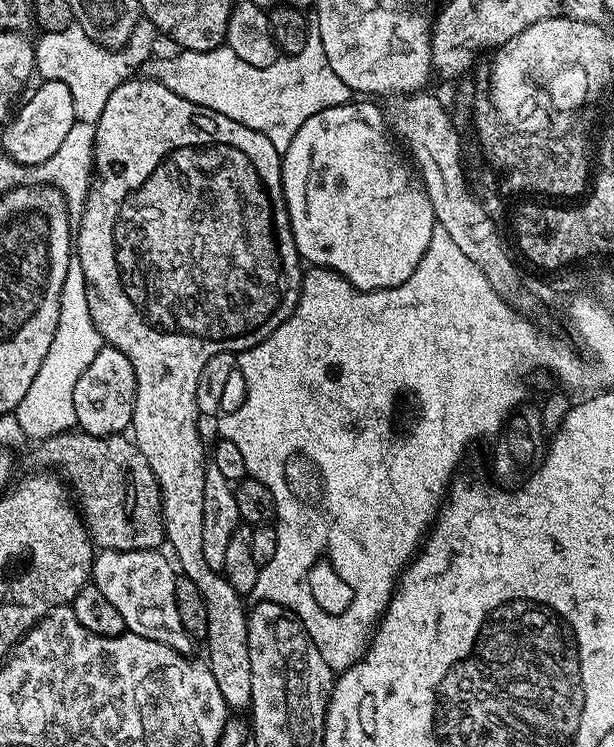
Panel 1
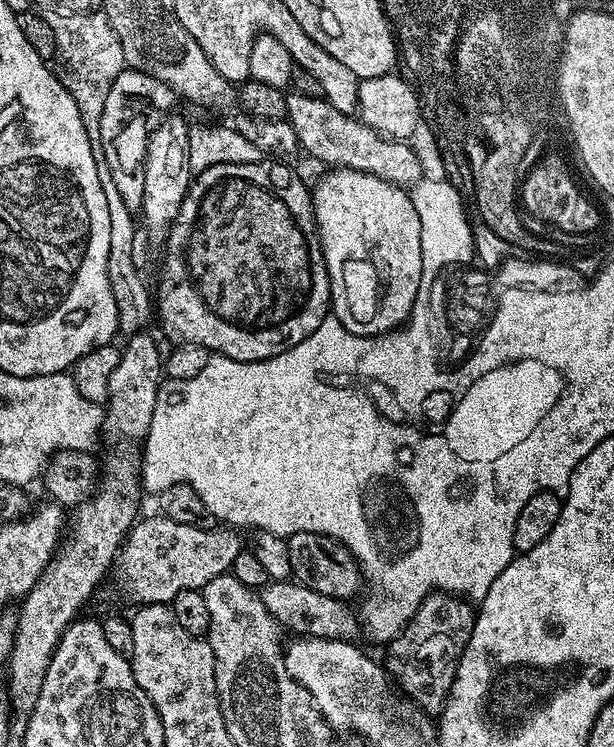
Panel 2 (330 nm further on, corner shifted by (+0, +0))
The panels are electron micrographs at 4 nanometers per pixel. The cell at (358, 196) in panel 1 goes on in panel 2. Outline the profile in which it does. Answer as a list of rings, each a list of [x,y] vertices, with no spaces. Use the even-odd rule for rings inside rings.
[[[333,167],[320,181],[312,192],[312,209],[316,215],[316,233],[320,235],[320,249],[326,262],[326,270],[330,278],[330,294],[332,295],[331,311],[340,319],[342,326],[355,336],[382,336],[386,332],[394,332],[397,327],[403,325],[404,321],[412,314],[416,306],[416,295],[420,292],[422,283],[422,230],[418,210],[414,210],[414,202],[411,195],[401,185],[392,184],[388,180],[378,178],[374,174],[366,174],[362,170],[353,168]]]

